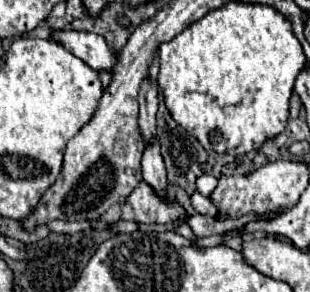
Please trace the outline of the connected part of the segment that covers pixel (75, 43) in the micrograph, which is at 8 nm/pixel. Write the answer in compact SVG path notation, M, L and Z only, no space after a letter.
M55 29L51 33L51 41L65 45L65 49L69 49L75 57L85 61L95 71L101 71L101 69L111 71L113 65L117 63L113 51L109 49L107 41L101 35Z

